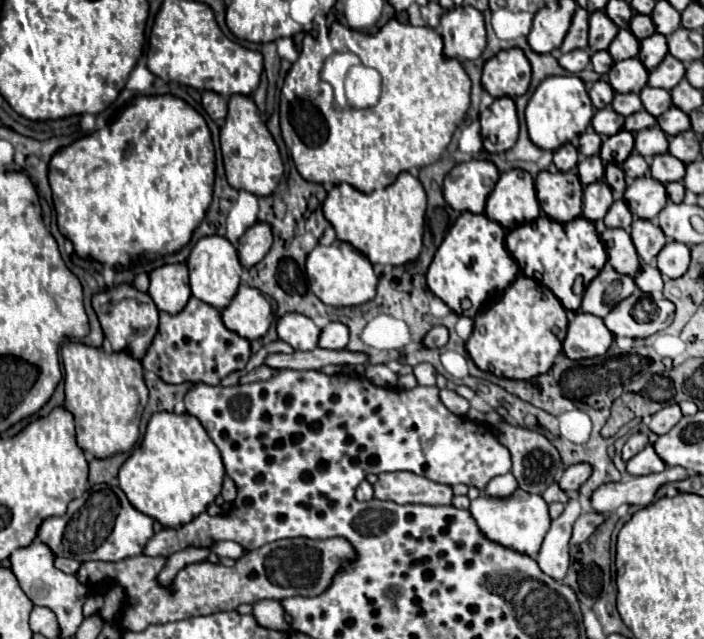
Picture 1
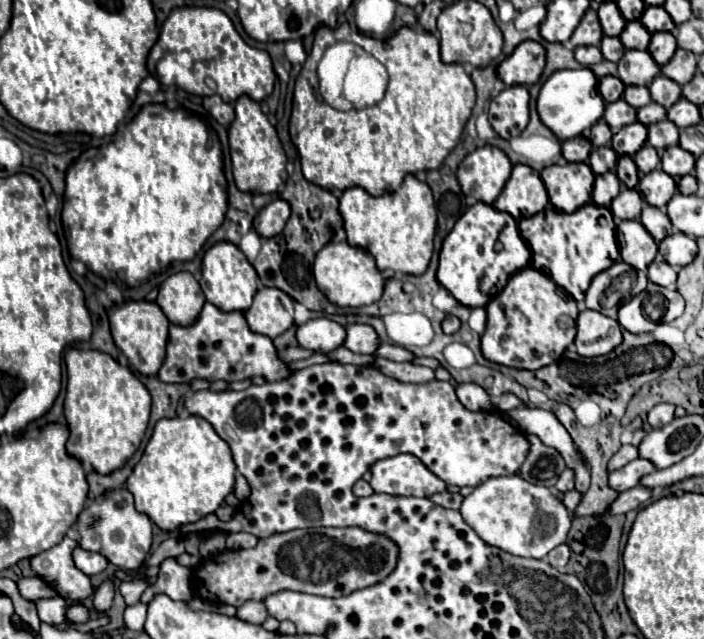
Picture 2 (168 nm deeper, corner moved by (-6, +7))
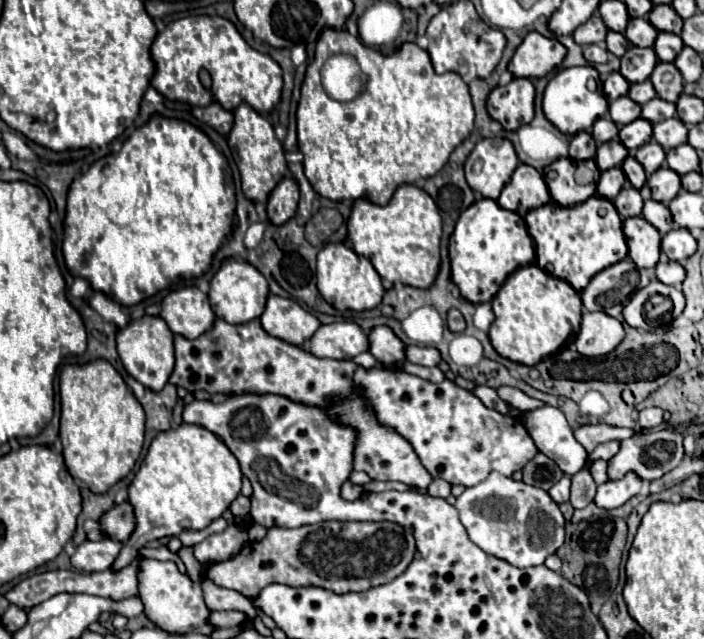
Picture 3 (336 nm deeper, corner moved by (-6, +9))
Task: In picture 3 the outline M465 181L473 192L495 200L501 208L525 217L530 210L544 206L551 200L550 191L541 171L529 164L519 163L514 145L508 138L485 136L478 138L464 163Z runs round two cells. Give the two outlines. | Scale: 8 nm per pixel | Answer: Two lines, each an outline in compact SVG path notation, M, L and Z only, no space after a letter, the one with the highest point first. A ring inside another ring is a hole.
M478 138L464 163L465 181L473 192L496 201L518 165L516 150L508 138Z
M519 163L496 203L501 208L525 217L530 210L544 206L550 200L550 191L541 171L529 164Z

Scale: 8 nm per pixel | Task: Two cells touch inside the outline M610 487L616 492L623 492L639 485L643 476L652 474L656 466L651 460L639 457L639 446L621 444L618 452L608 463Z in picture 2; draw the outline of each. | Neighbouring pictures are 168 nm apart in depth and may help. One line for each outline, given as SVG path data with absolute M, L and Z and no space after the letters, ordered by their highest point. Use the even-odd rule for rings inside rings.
M621 444L621 448L618 452L614 453L614 456L610 458L608 463L608 470L614 471L617 468L622 468L626 466L631 460L635 460L639 457L639 446L634 446L634 444Z
M636 457L617 470L609 471L610 487L616 492L623 492L639 485L640 479L643 476L652 474L656 470L656 466L651 460L641 459Z

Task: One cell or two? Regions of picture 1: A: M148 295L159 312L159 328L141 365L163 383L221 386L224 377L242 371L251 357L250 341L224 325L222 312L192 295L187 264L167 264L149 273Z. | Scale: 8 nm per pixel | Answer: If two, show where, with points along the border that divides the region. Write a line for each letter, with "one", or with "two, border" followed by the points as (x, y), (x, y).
A: two, border (192, 295), (176, 314), (159, 312)

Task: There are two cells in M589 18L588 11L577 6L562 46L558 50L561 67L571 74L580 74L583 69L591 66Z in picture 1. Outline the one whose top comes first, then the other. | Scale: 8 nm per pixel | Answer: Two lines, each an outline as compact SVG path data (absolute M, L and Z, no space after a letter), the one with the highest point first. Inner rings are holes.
M577 6L562 46L559 47L560 54L569 53L574 49L584 49L584 51L591 52L589 47L589 18L588 11Z
M574 49L569 53L563 53L559 56L559 63L563 69L571 74L580 74L583 69L591 66L591 52L584 49Z

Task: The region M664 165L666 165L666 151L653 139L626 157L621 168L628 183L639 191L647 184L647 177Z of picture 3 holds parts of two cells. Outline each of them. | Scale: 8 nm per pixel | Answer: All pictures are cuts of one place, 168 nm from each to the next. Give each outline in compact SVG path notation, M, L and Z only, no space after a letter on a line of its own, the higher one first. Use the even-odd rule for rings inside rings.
M654 139L640 146L632 155L642 165L647 177L666 165L666 151Z
M632 154L624 159L621 168L626 175L628 183L634 186L636 190L641 190L642 186L647 184L647 175L645 174L644 168L636 158L633 158Z

